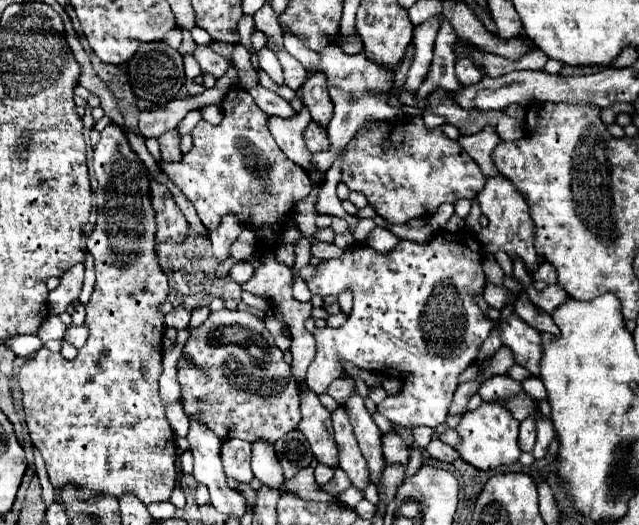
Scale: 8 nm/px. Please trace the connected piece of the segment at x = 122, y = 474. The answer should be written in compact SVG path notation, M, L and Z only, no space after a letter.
M108 124L102 132L100 132L100 142L94 146L94 172L96 172L96 180L98 180L98 188L96 188L96 226L92 236L86 242L88 252L94 256L94 270L96 270L96 284L94 284L94 292L90 296L90 302L86 304L86 326L90 330L88 342L78 350L78 356L74 360L66 360L62 354L52 354L50 350L46 350L44 346L34 354L34 358L30 358L18 372L18 384L22 388L24 394L24 414L26 414L26 424L30 430L30 438L32 444L40 450L44 462L46 462L46 470L48 470L48 478L52 488L64 488L68 484L74 484L80 490L80 498L84 502L102 496L102 494L110 494L114 498L122 498L124 494L134 494L136 498L140 498L140 502L144 506L152 504L152 502L160 502L160 500L168 500L174 486L176 486L176 470L174 470L174 460L176 460L176 436L164 416L164 404L160 400L160 392L158 392L158 378L162 374L162 334L164 334L164 314L158 312L158 306L166 300L168 296L168 278L166 274L160 270L158 266L158 258L156 258L156 242L154 242L154 232L156 232L156 222L154 222L154 210L152 210L152 202L150 202L150 194L148 194L148 168L138 160L138 156L132 152L126 134L122 132L122 128L118 128L116 124Z

